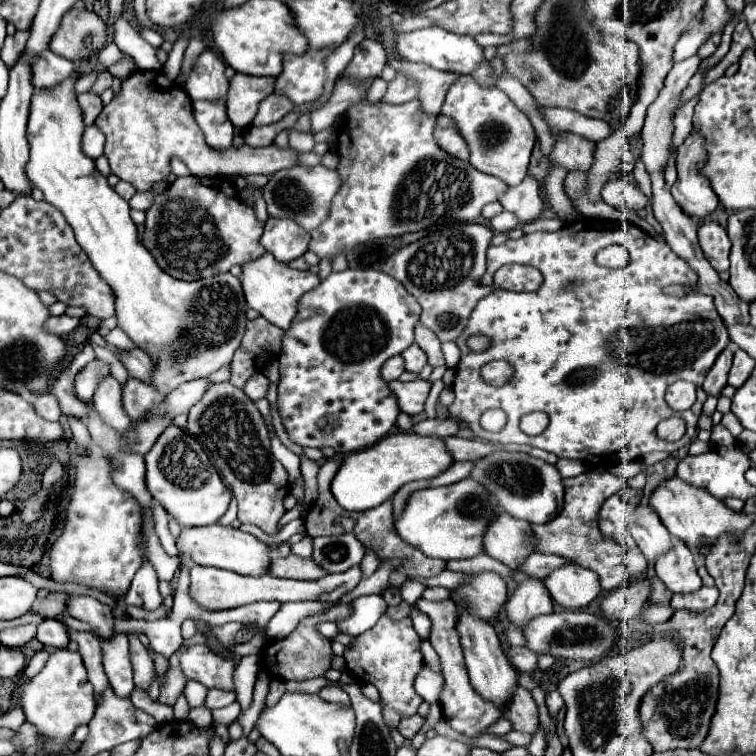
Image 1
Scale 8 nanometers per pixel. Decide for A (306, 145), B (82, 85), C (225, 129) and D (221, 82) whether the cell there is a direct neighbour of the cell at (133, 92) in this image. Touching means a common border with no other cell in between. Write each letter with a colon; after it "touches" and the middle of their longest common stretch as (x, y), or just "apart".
A: touches (293, 148)
B: apart
C: touches (202, 132)
D: touches (186, 93)

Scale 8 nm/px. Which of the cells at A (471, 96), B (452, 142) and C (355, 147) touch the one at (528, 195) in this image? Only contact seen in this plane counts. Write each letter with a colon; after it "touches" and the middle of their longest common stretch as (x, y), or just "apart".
A: touches (517, 184)
B: apart
C: touches (503, 194)

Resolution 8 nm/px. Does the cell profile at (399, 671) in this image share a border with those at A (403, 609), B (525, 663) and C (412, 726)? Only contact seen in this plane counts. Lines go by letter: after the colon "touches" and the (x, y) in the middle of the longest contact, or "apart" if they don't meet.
A: touches (393, 620)
B: apart
C: touches (405, 718)

